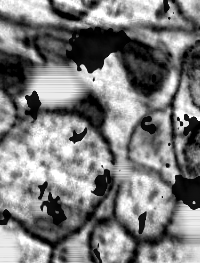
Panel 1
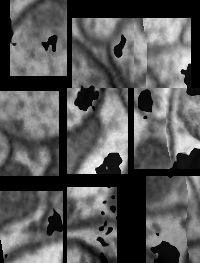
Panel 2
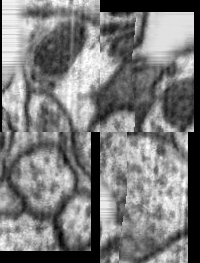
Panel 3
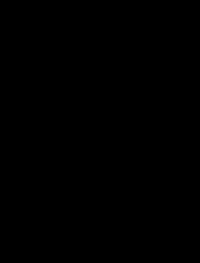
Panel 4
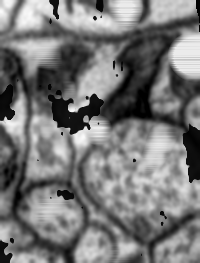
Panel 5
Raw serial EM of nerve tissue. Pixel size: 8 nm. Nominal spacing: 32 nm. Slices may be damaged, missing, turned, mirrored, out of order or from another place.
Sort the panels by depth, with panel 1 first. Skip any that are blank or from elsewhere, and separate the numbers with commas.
1, 2, 3, 5

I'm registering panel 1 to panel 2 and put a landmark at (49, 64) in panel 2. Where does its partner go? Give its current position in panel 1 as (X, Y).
(45, 176)

